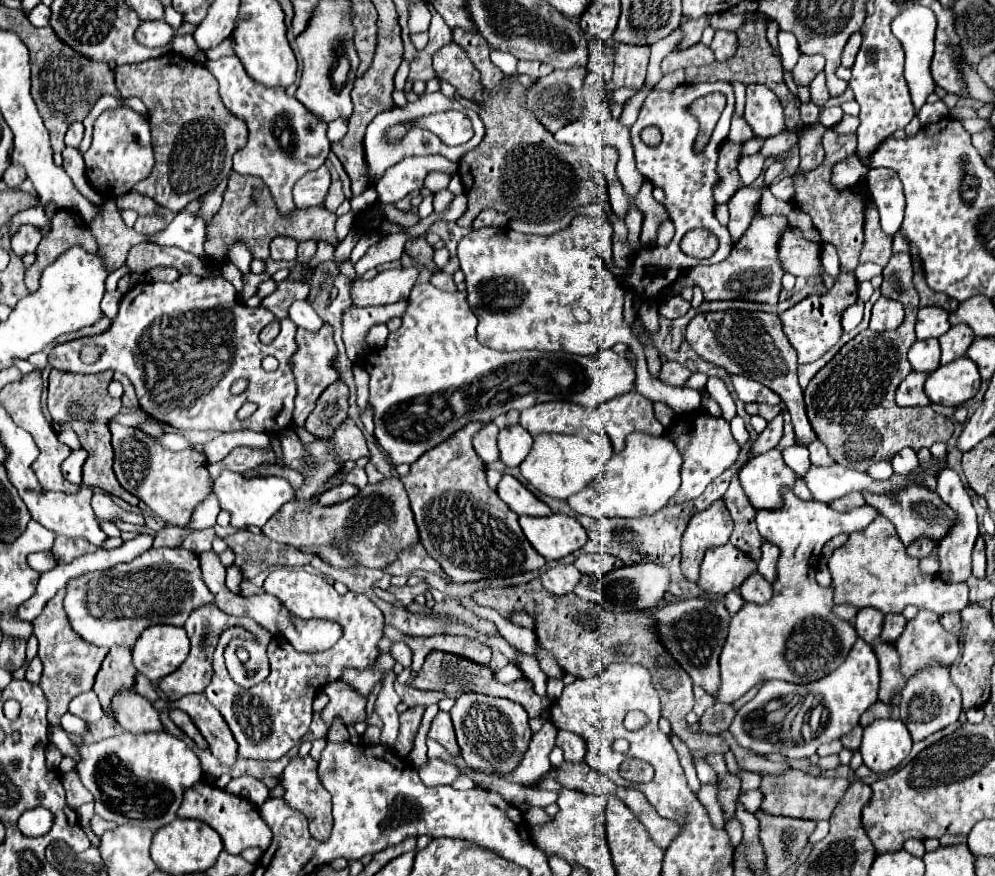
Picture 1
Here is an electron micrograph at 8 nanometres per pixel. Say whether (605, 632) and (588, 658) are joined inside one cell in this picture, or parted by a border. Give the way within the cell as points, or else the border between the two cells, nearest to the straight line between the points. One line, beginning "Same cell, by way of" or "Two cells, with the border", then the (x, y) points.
Same cell, by way of (588, 640)

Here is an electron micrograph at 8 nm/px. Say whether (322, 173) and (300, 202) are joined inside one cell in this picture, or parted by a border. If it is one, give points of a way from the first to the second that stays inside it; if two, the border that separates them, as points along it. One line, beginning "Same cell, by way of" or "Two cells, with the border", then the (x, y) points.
Same cell, by way of (321, 193)

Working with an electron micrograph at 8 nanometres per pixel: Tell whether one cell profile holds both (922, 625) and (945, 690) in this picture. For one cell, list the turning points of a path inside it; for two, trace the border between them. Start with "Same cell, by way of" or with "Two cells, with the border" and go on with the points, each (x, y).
Two cells, with the border (905, 680), (910, 680), (912, 677), (914, 677), (916, 673), (921, 672), (922, 669), (929, 668), (930, 665), (950, 665)

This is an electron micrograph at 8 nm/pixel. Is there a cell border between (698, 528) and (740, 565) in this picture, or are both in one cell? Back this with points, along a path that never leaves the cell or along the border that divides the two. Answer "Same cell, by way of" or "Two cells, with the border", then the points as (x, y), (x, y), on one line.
Two cells, with the border (697, 583), (700, 578), (700, 567), (705, 552), (709, 548), (722, 546), (723, 544), (729, 543)

